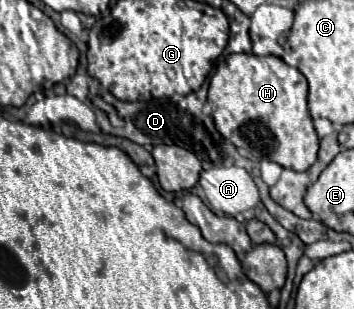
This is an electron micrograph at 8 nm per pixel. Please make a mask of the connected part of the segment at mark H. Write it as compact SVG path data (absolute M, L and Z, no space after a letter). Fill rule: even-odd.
M253 53L229 55L223 63L217 65L217 71L211 77L207 101L213 109L211 115L217 131L225 139L229 139L237 149L245 149L251 159L259 159L259 161L269 159L293 171L305 171L317 161L319 137L315 133L313 119L307 109L307 81L297 69L289 67L283 59L273 55L261 59Z

